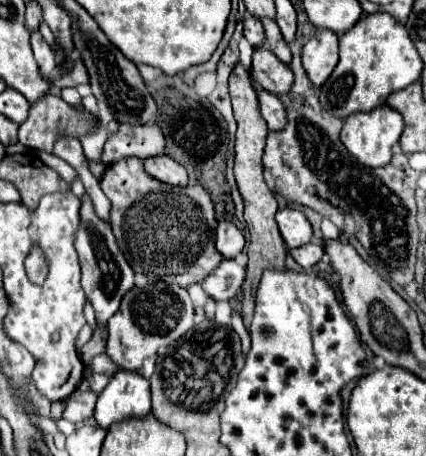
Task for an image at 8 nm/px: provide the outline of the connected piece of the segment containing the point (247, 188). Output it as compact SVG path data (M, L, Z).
M237 65L229 77L229 91L231 91L231 101L233 101L233 113L237 119L237 141L235 141L235 179L239 185L239 191L243 195L245 201L245 221L251 233L251 243L249 243L249 263L247 263L247 279L243 285L243 303L241 303L241 315L243 315L243 323L249 329L251 319L253 319L253 311L255 311L255 293L257 293L257 285L261 281L261 273L267 269L285 269L285 243L283 237L279 233L279 227L275 223L275 213L277 213L277 201L273 191L267 187L265 179L263 179L263 149L265 149L265 139L267 139L267 125L265 119L261 117L259 111L259 101L257 101L257 93L251 85L251 77L249 73L245 73L245 69L241 65Z

